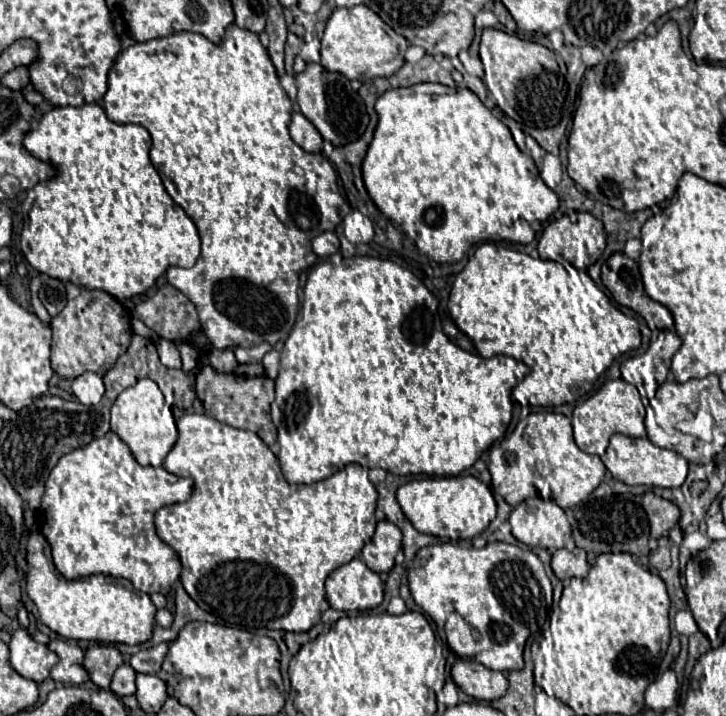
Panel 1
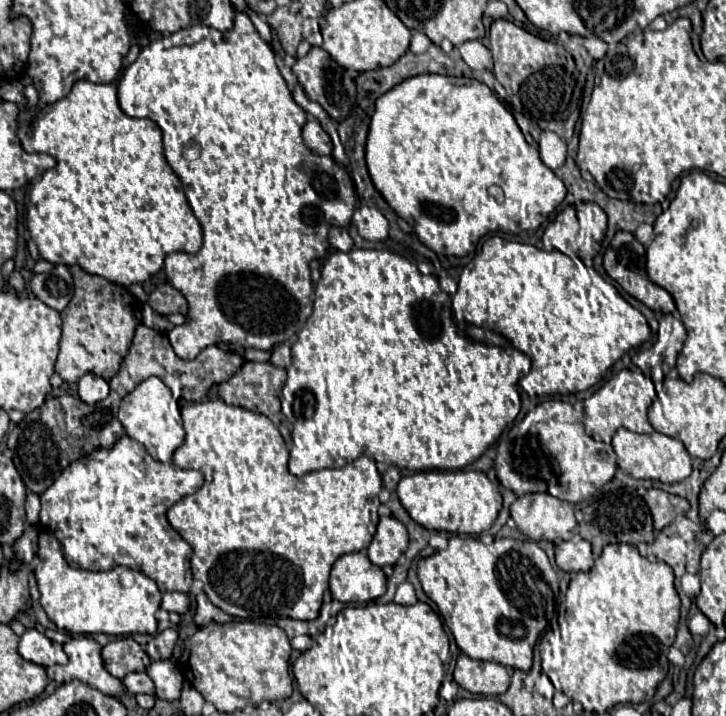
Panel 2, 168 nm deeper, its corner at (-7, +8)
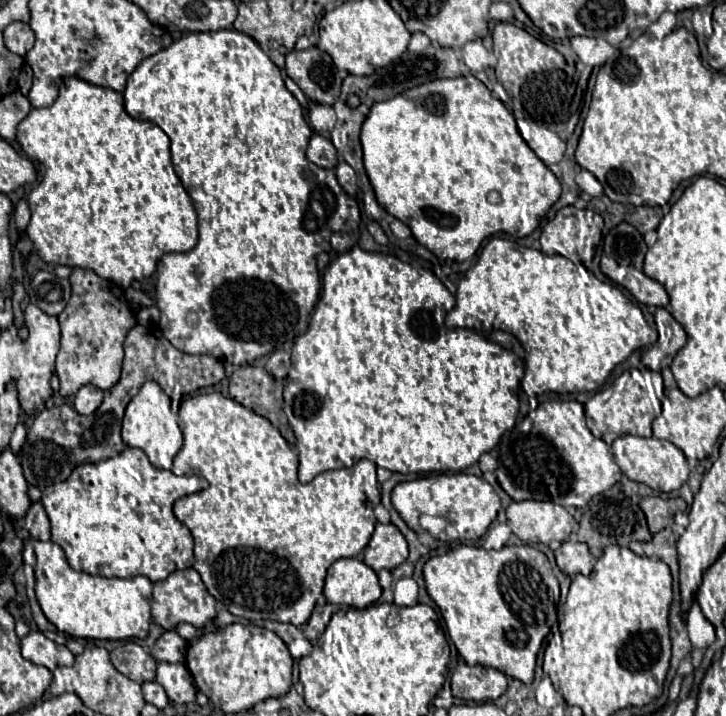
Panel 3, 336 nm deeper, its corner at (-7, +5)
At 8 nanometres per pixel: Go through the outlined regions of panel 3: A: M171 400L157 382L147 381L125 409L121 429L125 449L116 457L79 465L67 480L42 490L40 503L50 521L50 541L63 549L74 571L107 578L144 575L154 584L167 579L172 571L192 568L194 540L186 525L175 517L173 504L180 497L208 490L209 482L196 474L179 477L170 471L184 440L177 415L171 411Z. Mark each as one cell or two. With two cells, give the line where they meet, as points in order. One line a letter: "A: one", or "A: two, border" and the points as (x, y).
A: two, border (126, 446), (130, 445), (140, 448), (155, 466), (169, 470)

